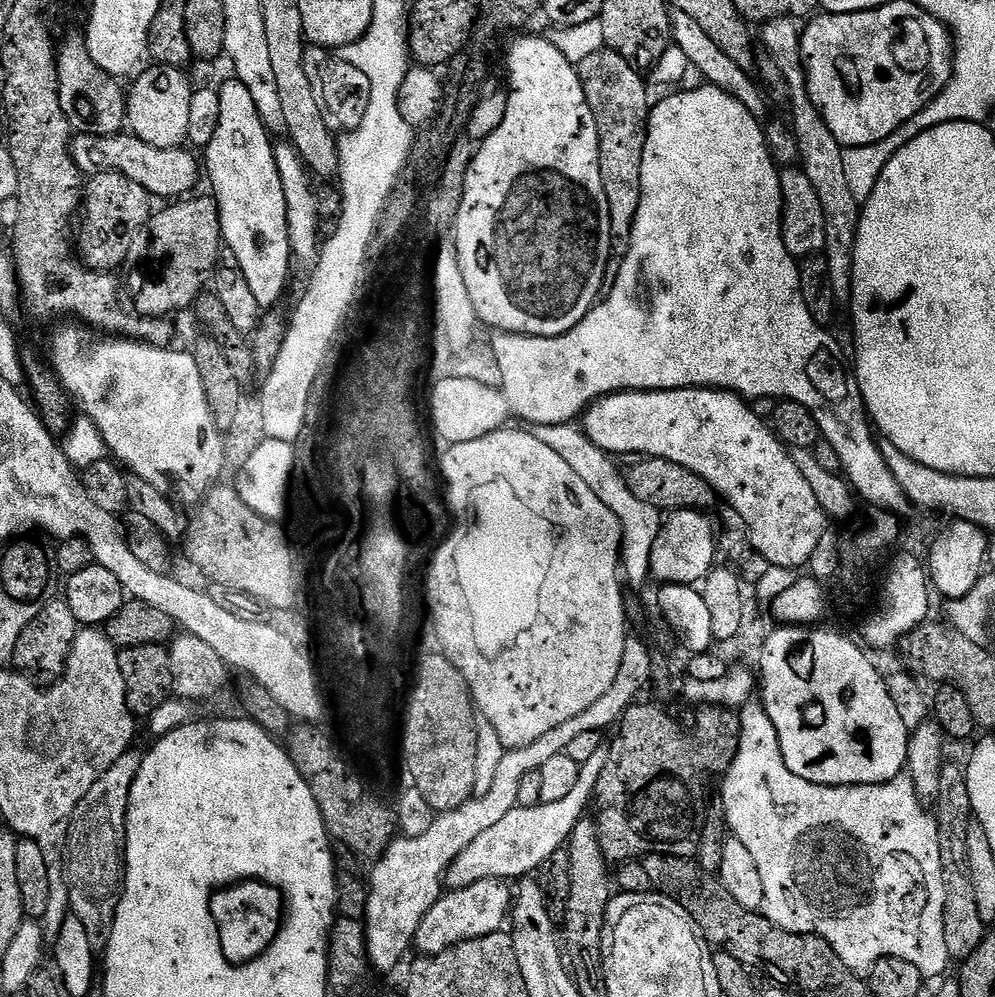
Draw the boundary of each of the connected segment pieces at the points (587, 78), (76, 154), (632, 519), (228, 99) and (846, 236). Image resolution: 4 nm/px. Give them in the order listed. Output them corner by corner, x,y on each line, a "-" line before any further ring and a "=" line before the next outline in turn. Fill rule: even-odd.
605,46
578,65
582,90
598,126
598,150
606,202
610,206
610,258
608,276
615,278
630,250
634,222
640,205
642,154
648,137
648,88
641,73
626,58
=
81,132
73,135
70,147
72,149
72,161
76,163
78,170
85,177
91,178
103,172
121,172
126,178
138,182
138,186
142,186
146,189
148,195
153,198
159,198
159,196
172,196
168,198
187,197
189,193
191,193
188,191
190,191
199,180
202,180
202,164
198,159
197,153
184,146
179,148
155,148
146,142
142,142
142,138
131,134
95,136
94,134
=
575,423
555,424
554,426
542,426
541,424
531,425
530,430
538,442
543,442
549,450
554,450
565,462
570,462
571,468
580,475
582,482
614,510
614,514
620,523
620,559
622,561
622,572
634,587
640,588
644,583
649,582
652,576
651,551
654,549
655,539
659,536
662,523
661,509
650,506
650,502
642,502
630,490
628,481
623,471
616,469
617,461
607,452
603,452
=
229,78
224,85
219,85
218,91
218,128
214,130
214,138
210,138
208,147
203,149
202,160
206,165
206,180
212,183
211,195
220,211
220,234
227,251
238,262
242,274
246,274
246,282
258,306
261,310
275,309
288,286
288,267
294,264
294,257
288,237
286,196
282,194
282,178
276,165
274,140
244,83
=
778,16
775,20
767,21
759,29
758,40
762,43
763,51
774,58
778,70
782,70
782,78
786,78
786,86
790,86
790,102
786,112
792,115
790,127
796,136
800,151
799,167
810,178
814,191
818,193
818,202
822,205
822,214
826,218
826,242
822,253
828,264
828,286
837,301
848,302
852,298
852,267
854,266
854,246
860,225
860,209
862,205
854,202
854,194
850,194
850,186
842,167
844,148
830,134
830,126
826,126
826,118
812,104
808,93
808,76
804,73
804,55
800,45
801,29
796,29
795,19

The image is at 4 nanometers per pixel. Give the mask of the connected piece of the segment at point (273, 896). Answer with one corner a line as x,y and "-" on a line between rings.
236,876
236,880
212,884
206,907
208,920
212,920
212,933
216,935
216,948
220,948
220,960
232,972
254,970
259,960
264,960
276,948
276,940
288,928
288,916
292,916
288,892
280,884
272,884
272,880
264,880
264,876

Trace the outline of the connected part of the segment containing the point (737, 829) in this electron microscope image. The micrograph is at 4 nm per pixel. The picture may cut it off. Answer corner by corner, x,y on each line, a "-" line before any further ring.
749,702
739,709
740,741
738,754
734,762
723,773
724,797
722,803
728,831
746,850
758,866
758,874
762,874
762,894
764,895
763,915
770,922
777,924
782,930
801,932
804,936
823,936
824,940
842,958
842,962
851,972
857,974
871,973
872,967
882,958
893,956
910,962
910,966
918,966
925,978
943,977
950,965
950,957
946,950
946,934
944,933
944,883
942,882
942,854
938,846
938,826
936,817
931,811
924,809
925,801
916,791
916,781
911,775
901,774
885,784
851,784
850,786
822,786
814,782
806,782
806,778
798,778
798,774
790,774
782,752
778,746
778,734
774,730
774,722
766,714
763,703

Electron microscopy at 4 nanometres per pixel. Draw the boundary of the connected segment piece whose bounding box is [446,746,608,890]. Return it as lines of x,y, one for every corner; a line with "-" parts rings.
601,746
598,754
590,758
580,766
578,782
574,785
574,790
566,794
566,798
561,798
559,802
549,804
535,804
529,808
517,806
506,814
506,818
501,818
486,834
478,834
458,858
448,867
446,873
446,884
449,889
465,888
474,886
474,882
483,880
503,880
513,882
519,876
528,876
535,873
550,858
550,854
561,851
571,841
574,826
580,819
585,817
584,810
593,803
598,778
602,778
602,769
606,767
608,757
607,747

